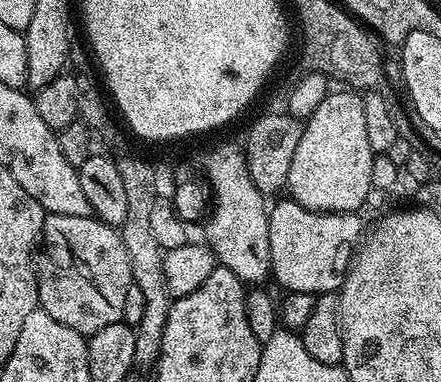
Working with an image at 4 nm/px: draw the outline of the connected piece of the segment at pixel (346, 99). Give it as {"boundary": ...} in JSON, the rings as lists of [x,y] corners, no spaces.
{"boundary":[[[354,89],[343,90],[331,90],[320,101],[316,113],[305,120],[300,145],[292,153],[292,169],[288,169],[285,190],[304,209],[354,213],[372,195],[370,178],[376,152],[368,145],[368,133],[364,130],[363,96]]]}

